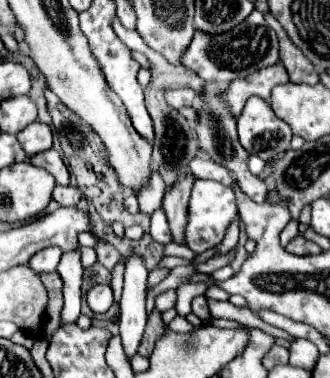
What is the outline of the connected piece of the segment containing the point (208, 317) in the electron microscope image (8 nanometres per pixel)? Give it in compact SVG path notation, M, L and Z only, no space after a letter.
M198 296L194 298L191 303L191 309L200 320L202 320L202 326L210 326L212 324L212 314L208 310L208 302L204 296Z

